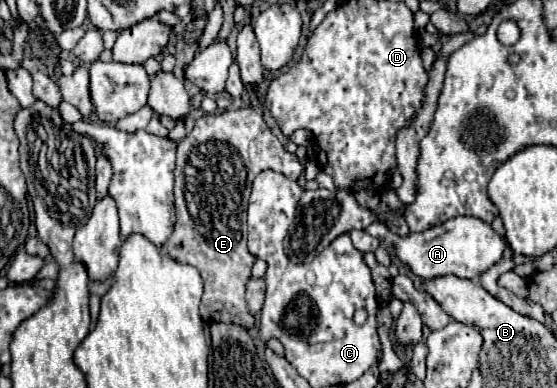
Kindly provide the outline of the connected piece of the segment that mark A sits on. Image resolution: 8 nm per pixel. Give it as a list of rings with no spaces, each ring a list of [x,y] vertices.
[[[469,215],[449,219],[441,225],[433,225],[425,231],[409,233],[405,237],[389,231],[385,225],[371,225],[367,233],[371,233],[383,245],[387,245],[401,263],[405,263],[415,275],[423,279],[441,277],[441,275],[457,275],[465,279],[479,277],[491,265],[501,261],[501,255],[505,249],[505,241],[493,231],[489,223],[477,217],[469,217]]]

